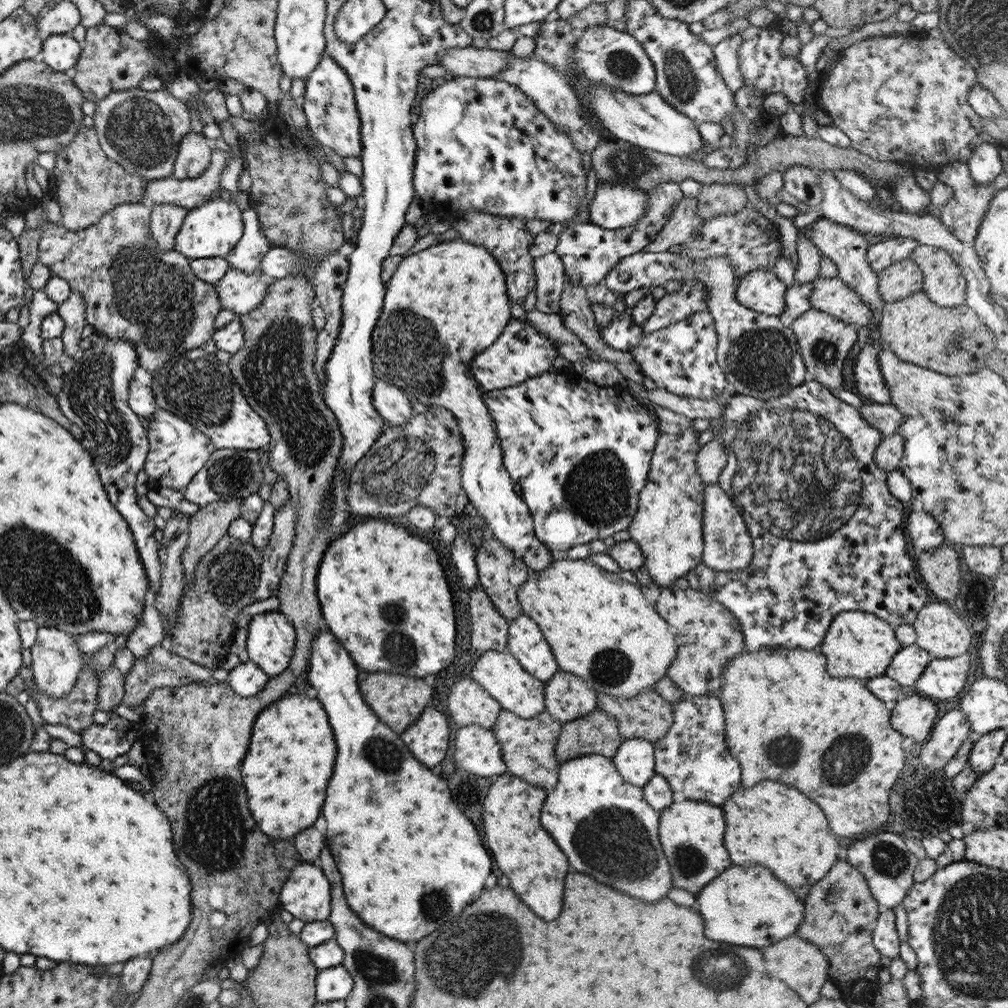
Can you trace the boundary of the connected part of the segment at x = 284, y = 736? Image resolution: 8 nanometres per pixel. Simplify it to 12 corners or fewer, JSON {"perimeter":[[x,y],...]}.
{"perimeter":[[316,698],[257,714],[241,762],[272,839],[321,810],[335,742]]}

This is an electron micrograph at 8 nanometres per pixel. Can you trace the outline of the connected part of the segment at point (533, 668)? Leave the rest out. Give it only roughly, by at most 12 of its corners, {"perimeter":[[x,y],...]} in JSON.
{"perimeter":[[508,621],[506,650],[542,683],[559,670],[539,627]]}

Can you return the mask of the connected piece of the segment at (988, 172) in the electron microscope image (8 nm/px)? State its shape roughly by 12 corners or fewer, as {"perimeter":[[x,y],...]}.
{"perimeter":[[977,141],[965,154],[969,176],[990,186],[1001,171],[999,153]]}

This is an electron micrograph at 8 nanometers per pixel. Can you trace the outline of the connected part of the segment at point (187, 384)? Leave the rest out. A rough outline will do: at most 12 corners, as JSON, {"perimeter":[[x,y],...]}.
{"perimeter":[[201,347],[151,376],[156,407],[215,449],[268,444],[228,366]]}

